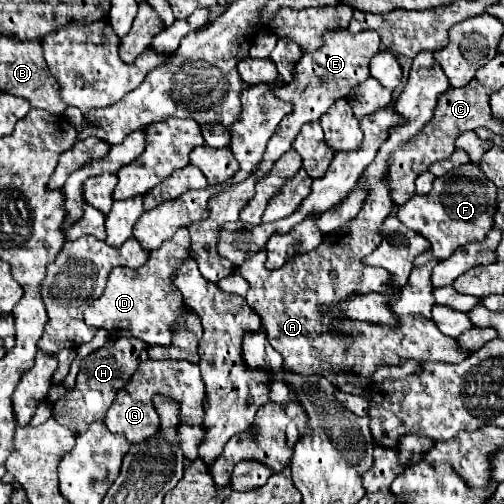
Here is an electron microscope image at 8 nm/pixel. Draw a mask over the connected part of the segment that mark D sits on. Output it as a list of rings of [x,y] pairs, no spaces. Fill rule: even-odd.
[[[183,226],[171,240],[163,242],[155,252],[151,252],[149,260],[141,268],[113,268],[107,278],[105,292],[85,310],[87,324],[109,330],[111,338],[115,338],[117,334],[135,336],[149,346],[171,346],[177,318],[193,312],[183,302],[183,296],[173,282],[173,276],[181,268],[183,260],[193,258],[190,245],[188,229]]]

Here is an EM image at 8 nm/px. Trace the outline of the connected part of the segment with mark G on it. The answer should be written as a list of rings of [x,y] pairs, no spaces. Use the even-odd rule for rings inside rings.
[[[145,360],[139,364],[137,372],[131,376],[129,384],[125,388],[121,388],[111,404],[111,408],[107,410],[107,416],[105,416],[105,424],[107,428],[113,432],[113,434],[123,434],[127,436],[127,440],[131,444],[139,444],[155,434],[161,432],[161,424],[159,424],[159,414],[155,410],[155,404],[153,404],[153,398],[155,396],[165,396],[165,398],[171,398],[175,402],[179,402],[179,420],[181,424],[177,426],[177,444],[179,448],[183,450],[183,456],[187,460],[197,460],[197,452],[199,452],[199,444],[203,444],[205,440],[205,428],[203,428],[203,416],[205,416],[205,392],[203,392],[203,380],[201,380],[201,374],[199,374],[199,366],[197,364],[191,364],[189,360]]]

